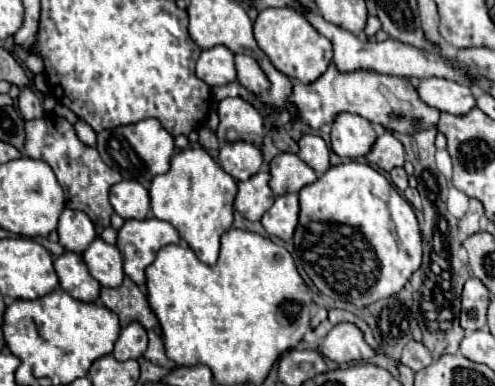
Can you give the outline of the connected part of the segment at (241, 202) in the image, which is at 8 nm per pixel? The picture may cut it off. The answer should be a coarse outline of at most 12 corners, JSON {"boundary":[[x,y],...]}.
{"boundary":[[268,170],[238,182],[234,208],[260,220],[274,204]]}

